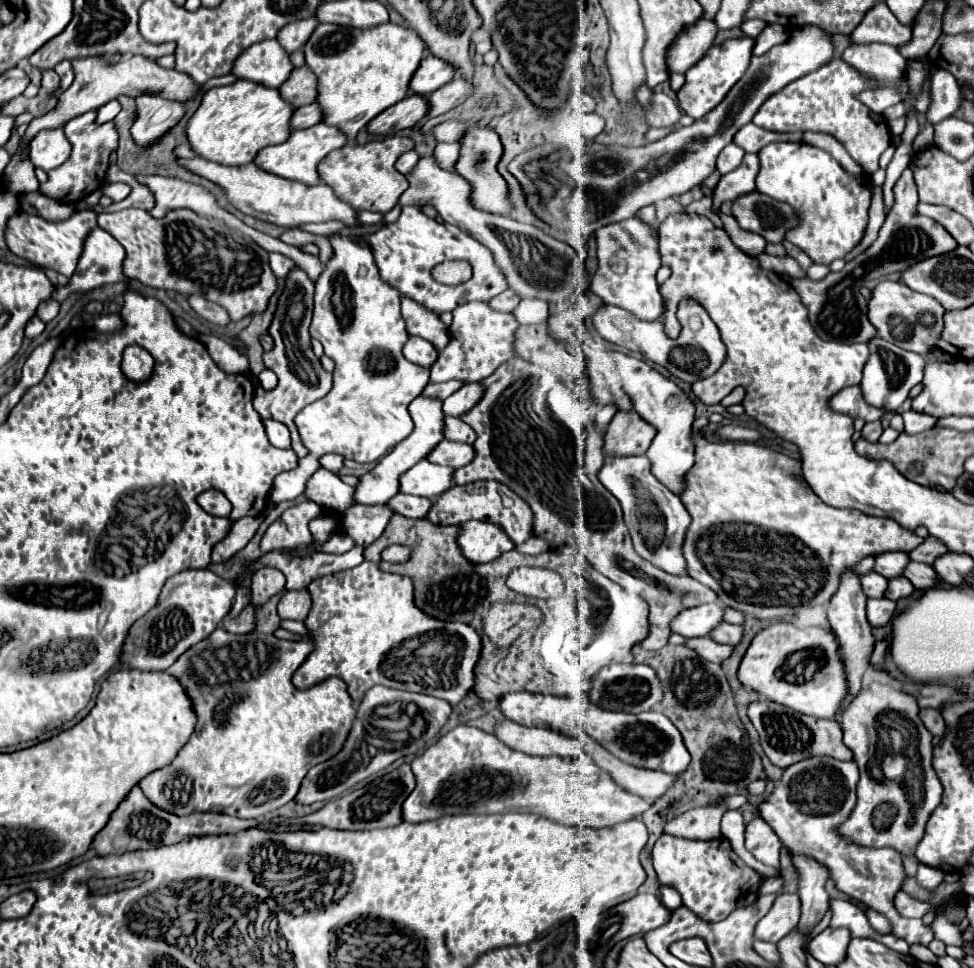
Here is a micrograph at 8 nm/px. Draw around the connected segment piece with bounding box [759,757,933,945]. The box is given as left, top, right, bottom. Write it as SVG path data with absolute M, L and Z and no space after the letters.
M809 757L783 771L773 795L759 805L759 813L789 851L803 851L805 855L823 859L823 863L831 867L831 879L839 891L885 915L891 921L891 933L895 937L905 939L909 945L929 945L933 941L933 931L923 925L921 919L901 917L893 907L893 889L901 889L905 879L903 857L895 849L861 847L839 835L837 827L841 827L855 809L857 781L859 769L855 761Z

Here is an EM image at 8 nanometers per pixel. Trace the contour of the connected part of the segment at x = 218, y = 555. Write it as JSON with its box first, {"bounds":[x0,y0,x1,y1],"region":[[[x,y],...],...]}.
{"bounds":[211,517,261,563],"region":[[[243,517],[239,521],[235,521],[231,525],[227,537],[213,547],[211,561],[213,563],[227,561],[231,555],[235,555],[237,551],[241,551],[241,547],[245,547],[249,543],[249,539],[255,535],[259,523],[261,523],[261,517]]]}

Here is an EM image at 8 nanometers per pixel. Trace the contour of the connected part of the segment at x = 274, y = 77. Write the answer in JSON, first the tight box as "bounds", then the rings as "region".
{"bounds":[231,39,293,89],"region":[[[267,39],[263,43],[247,47],[247,51],[243,51],[231,67],[231,73],[237,79],[249,79],[271,89],[277,89],[291,71],[293,65],[289,61],[289,55],[283,51],[277,39]]]}

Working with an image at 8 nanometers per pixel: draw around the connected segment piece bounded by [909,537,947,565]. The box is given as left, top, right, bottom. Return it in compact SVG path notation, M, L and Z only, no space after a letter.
M927 537L927 541L923 545L919 545L917 549L913 549L909 553L909 559L915 561L915 563L927 563L927 565L933 565L933 561L943 555L947 551L947 547L943 543L939 543L939 539L935 537Z

